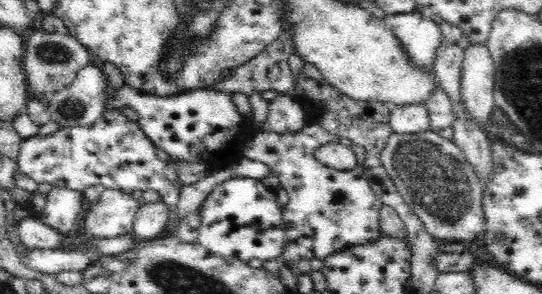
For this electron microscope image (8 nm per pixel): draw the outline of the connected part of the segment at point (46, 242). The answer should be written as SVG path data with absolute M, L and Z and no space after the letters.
M30 215L16 221L21 244L30 250L57 249L58 233L42 220Z

